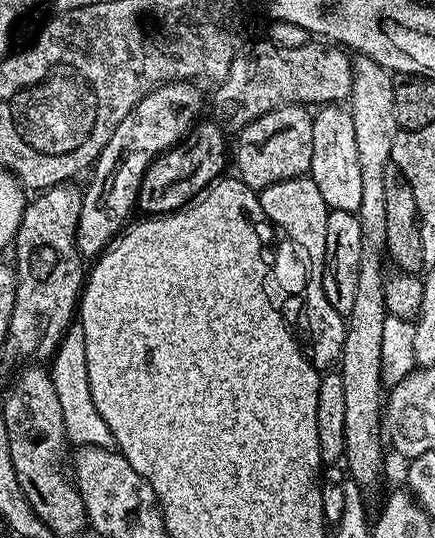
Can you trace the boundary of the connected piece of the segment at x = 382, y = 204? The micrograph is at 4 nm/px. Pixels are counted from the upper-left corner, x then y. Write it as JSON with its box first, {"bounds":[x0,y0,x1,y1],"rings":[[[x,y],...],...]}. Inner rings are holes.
{"bounds":[338,55,401,489],"rings":[[[356,55],[352,59],[350,110],[358,148],[358,169],[362,173],[362,205],[358,212],[362,225],[362,265],[358,269],[358,293],[346,319],[338,374],[345,386],[344,465],[349,478],[366,489],[379,479],[384,461],[380,437],[384,409],[381,347],[387,311],[384,293],[386,275],[380,269],[380,258],[383,260],[386,255],[386,169],[392,162],[394,137],[401,131],[394,117],[393,78],[393,72],[370,61],[370,57]]]}

